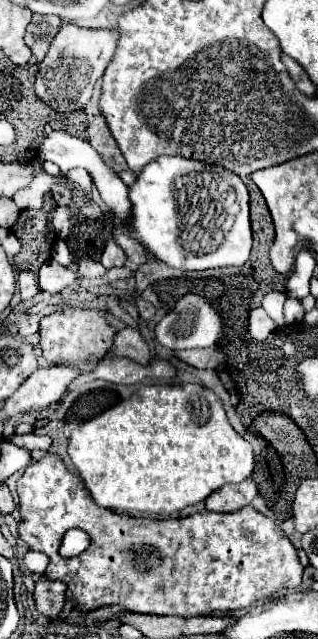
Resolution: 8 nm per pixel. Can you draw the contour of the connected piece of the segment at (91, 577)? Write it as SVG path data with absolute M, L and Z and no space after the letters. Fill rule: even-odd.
M46 454L42 456L36 464L30 464L26 468L26 472L20 476L20 480L16 482L16 490L18 490L18 496L20 496L20 524L18 524L18 536L28 544L30 550L38 550L38 552L44 552L50 556L50 564L48 564L48 572L46 576L50 580L62 580L66 582L68 590L66 590L66 602L74 602L74 606L80 610L80 612L90 612L90 610L96 610L96 608L102 608L102 606L120 606L128 612L142 612L142 614L155 614L164 616L184 616L184 618L190 618L190 616L210 616L210 614L226 614L226 612L234 612L234 610L242 610L242 608L248 608L252 606L256 600L262 600L262 598L268 598L280 590L294 590L300 582L302 582L302 564L298 560L298 552L296 548L292 546L290 538L282 532L282 528L278 526L276 520L260 514L258 510L254 510L252 506L244 506L236 512L228 512L228 514L220 514L220 512L210 512L210 510L204 510L204 512L198 512L198 514L192 514L192 516L186 516L186 518L176 518L176 520L150 520L150 518L134 518L134 516L128 516L128 514L118 514L118 512L112 512L112 510L102 510L92 498L90 498L90 492L86 490L86 484L82 482L82 478L76 474L76 472L70 472L64 464L64 460L58 456L58 454ZM72 528L80 528L84 530L88 536L90 536L90 546L78 554L76 558L70 558L70 560L64 560L60 554L58 554L58 548L62 544L62 536L72 530Z

